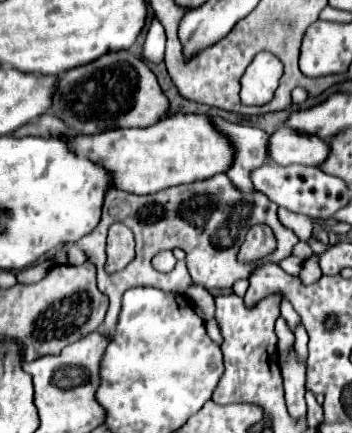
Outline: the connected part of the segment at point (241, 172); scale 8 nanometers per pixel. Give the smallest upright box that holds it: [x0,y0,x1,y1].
[210,117,268,191]

